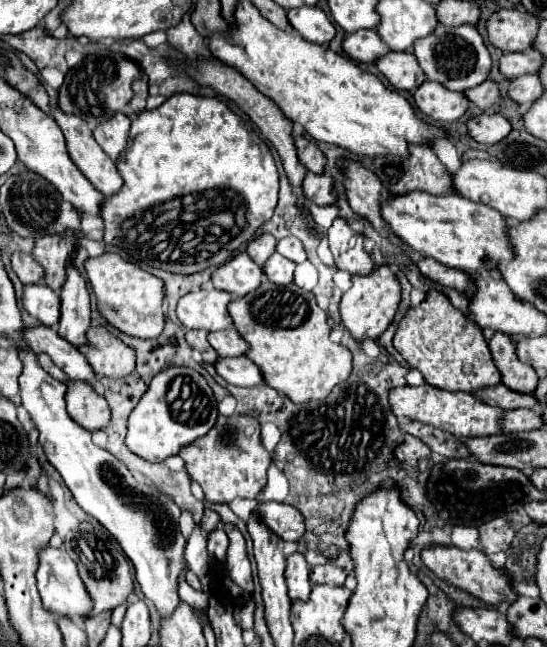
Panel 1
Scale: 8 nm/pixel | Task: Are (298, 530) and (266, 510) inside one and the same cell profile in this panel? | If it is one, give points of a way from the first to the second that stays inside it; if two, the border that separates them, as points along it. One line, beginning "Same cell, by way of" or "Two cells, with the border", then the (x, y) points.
Same cell, by way of (279, 511)

